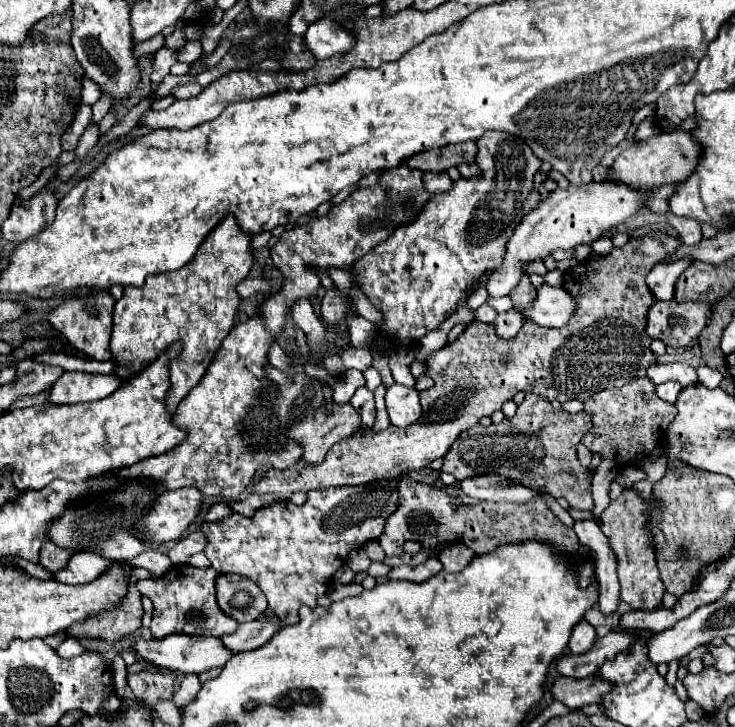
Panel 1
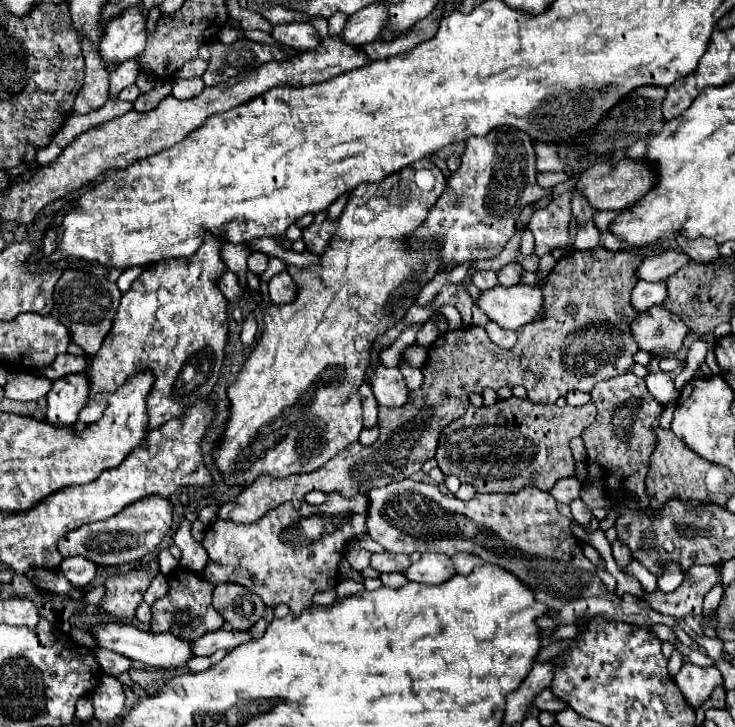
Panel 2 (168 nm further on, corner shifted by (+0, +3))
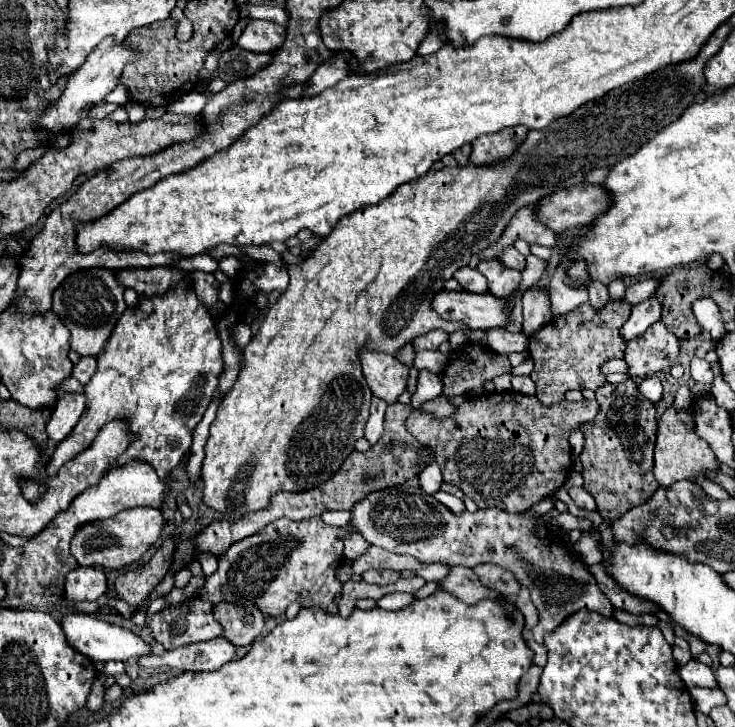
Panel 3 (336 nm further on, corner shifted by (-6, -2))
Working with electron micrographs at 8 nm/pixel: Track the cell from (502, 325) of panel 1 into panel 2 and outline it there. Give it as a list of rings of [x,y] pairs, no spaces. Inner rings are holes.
[[[487,322],[485,332],[487,332],[487,336],[489,336],[489,340],[491,340],[493,344],[497,344],[497,346],[501,346],[501,348],[507,348],[507,350],[513,348],[515,342],[517,342],[515,332],[509,332],[509,330],[497,326],[495,322]]]

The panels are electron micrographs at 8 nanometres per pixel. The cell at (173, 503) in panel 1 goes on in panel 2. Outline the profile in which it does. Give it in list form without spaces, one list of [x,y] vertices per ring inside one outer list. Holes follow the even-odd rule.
[[[147,496],[129,504],[129,508],[121,510],[119,514],[103,520],[85,524],[73,532],[67,532],[59,540],[59,552],[63,558],[67,556],[83,556],[97,566],[121,566],[127,562],[135,562],[141,556],[153,552],[163,536],[171,528],[173,504],[163,496]]]

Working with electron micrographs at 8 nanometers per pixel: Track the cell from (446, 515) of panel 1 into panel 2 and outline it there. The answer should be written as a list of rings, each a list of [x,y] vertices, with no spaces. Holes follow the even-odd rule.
[[[401,480],[391,482],[383,488],[375,488],[367,492],[369,508],[367,508],[367,532],[369,536],[379,542],[387,552],[443,552],[453,556],[457,552],[469,552],[483,558],[487,564],[499,566],[513,576],[517,576],[533,594],[535,600],[547,606],[547,616],[555,620],[555,624],[573,624],[577,616],[607,616],[607,620],[629,622],[629,624],[643,624],[655,626],[665,624],[667,616],[653,612],[647,604],[641,604],[639,598],[631,594],[617,596],[605,588],[599,580],[595,566],[585,558],[577,538],[571,532],[571,520],[557,512],[557,502],[549,492],[541,492],[539,488],[523,488],[513,496],[501,494],[475,494],[471,500],[463,502],[457,500],[453,494],[443,494],[435,484],[415,482],[415,480]]]

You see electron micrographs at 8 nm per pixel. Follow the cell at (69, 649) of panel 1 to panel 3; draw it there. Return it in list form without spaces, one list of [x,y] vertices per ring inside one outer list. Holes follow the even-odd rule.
[[[225,637],[193,643],[187,647],[179,647],[173,651],[165,651],[163,655],[141,657],[141,667],[171,667],[177,671],[213,671],[223,667],[235,657],[237,647],[227,643]]]

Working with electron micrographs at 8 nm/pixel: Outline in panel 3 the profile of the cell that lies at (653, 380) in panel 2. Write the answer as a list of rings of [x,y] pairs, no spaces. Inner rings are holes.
[[[647,377],[645,381],[639,383],[639,391],[653,403],[659,403],[663,399],[663,385],[659,381],[659,377]]]

